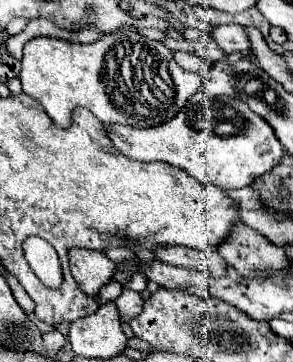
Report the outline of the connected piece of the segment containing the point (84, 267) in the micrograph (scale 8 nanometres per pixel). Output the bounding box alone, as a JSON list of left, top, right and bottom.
[70,248,116,298]

